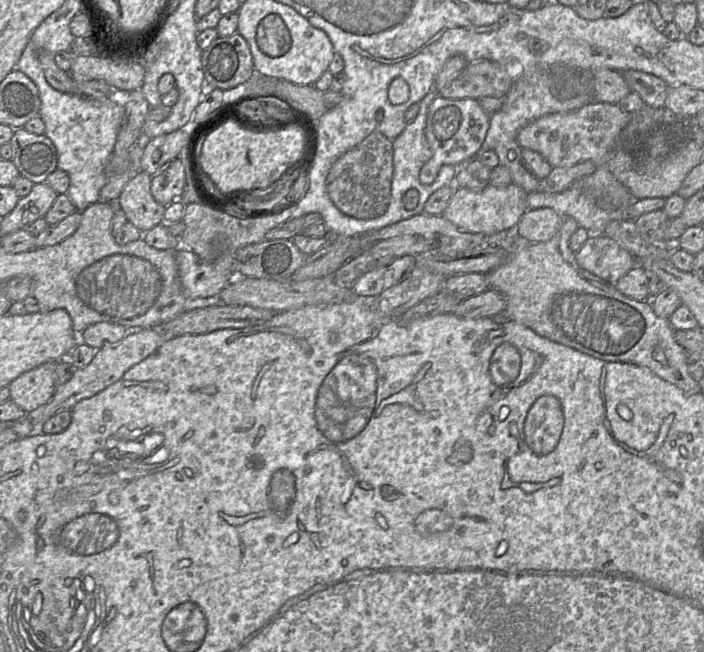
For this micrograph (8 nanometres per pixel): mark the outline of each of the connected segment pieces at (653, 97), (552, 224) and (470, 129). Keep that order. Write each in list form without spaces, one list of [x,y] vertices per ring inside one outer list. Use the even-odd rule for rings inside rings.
[[[625,70],[622,76],[630,87],[636,92],[644,103],[653,108],[664,108],[669,86],[652,74],[637,70]]]
[[[552,208],[528,209],[515,227],[516,235],[532,242],[545,242],[559,231],[563,220]]]
[[[436,93],[429,107],[425,135],[432,150],[432,157],[419,173],[422,184],[432,183],[443,165],[457,165],[467,159],[477,158],[490,125],[490,116],[483,110],[477,99],[445,98]]]

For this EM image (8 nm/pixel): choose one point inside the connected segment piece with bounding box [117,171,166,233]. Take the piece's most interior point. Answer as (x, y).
(142, 210)

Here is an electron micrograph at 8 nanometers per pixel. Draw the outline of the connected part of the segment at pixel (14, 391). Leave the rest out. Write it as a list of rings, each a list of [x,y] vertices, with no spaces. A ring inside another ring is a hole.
[[[49,361],[33,368],[9,384],[10,400],[26,414],[47,404],[55,389],[55,374],[58,361]]]

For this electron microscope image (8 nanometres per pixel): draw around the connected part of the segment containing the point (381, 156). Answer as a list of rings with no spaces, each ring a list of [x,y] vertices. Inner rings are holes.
[[[375,131],[333,163],[326,179],[326,187],[331,200],[341,212],[367,220],[387,211],[394,170],[392,144],[390,139]]]

